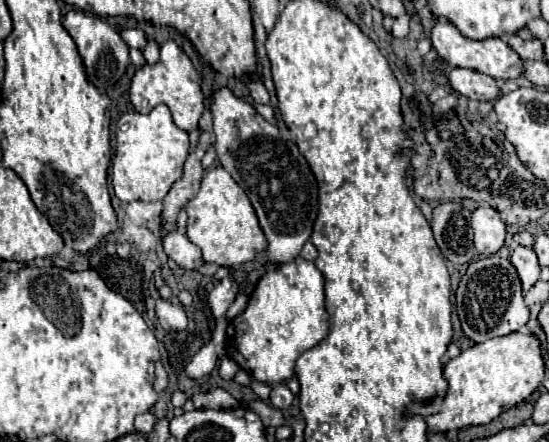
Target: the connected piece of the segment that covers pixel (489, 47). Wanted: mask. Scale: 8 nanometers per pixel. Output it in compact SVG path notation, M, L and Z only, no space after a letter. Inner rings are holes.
M438 21L436 27L432 29L432 47L436 49L436 53L450 63L452 67L466 67L484 75L490 75L494 79L516 79L522 75L522 59L500 39L500 37L490 37L490 39L482 39L482 41L474 41L464 37L452 23L448 21Z

